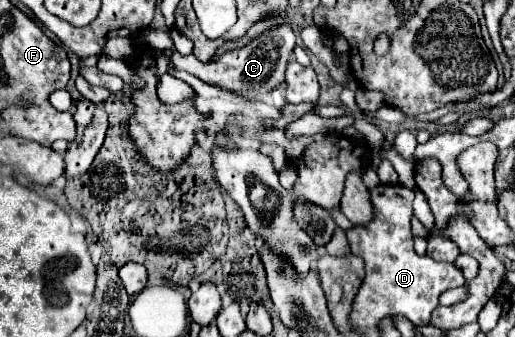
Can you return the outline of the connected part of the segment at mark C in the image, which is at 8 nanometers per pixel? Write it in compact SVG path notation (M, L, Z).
M285 25L281 29L275 29L267 35L261 35L253 41L249 41L243 49L235 49L235 51L229 51L225 53L223 57L217 59L217 63L201 63L197 61L193 55L181 55L175 45L173 45L173 39L169 37L167 31L157 31L157 29L149 29L149 31L143 31L147 43L151 47L159 47L159 49L171 49L173 51L173 63L175 63L175 69L183 69L195 77L199 77L201 81L205 83L211 83L211 85L217 85L221 89L227 89L227 91L233 91L233 93L239 93L247 99L255 99L257 95L261 93L269 93L273 91L275 87L281 85L283 81L283 73L285 73L285 67L289 63L289 57L291 57L291 51L295 47L295 33Z

